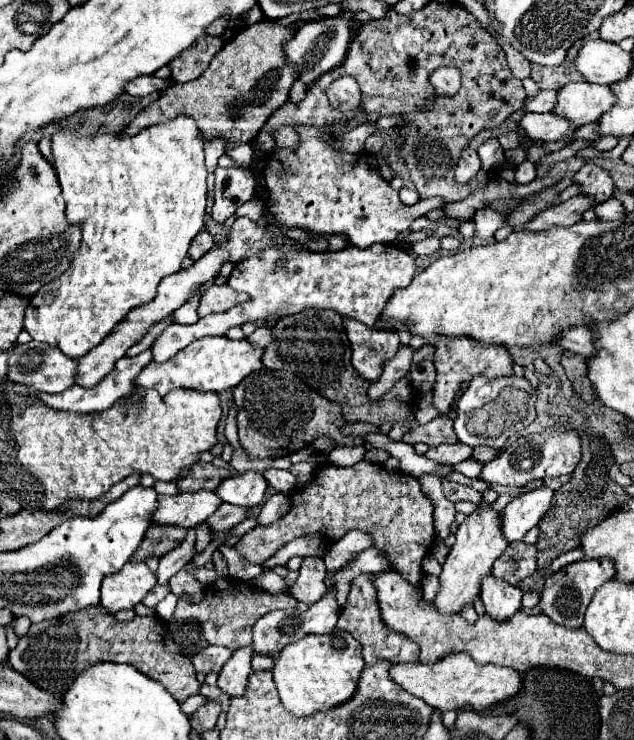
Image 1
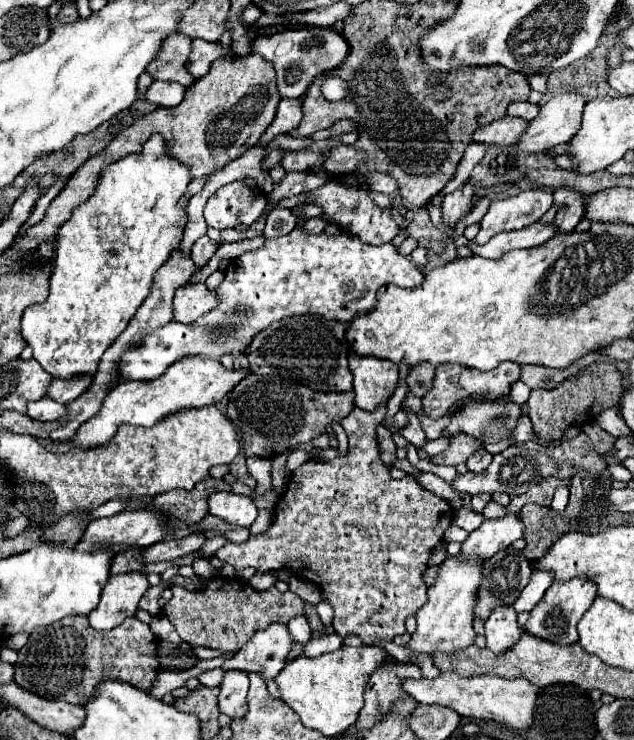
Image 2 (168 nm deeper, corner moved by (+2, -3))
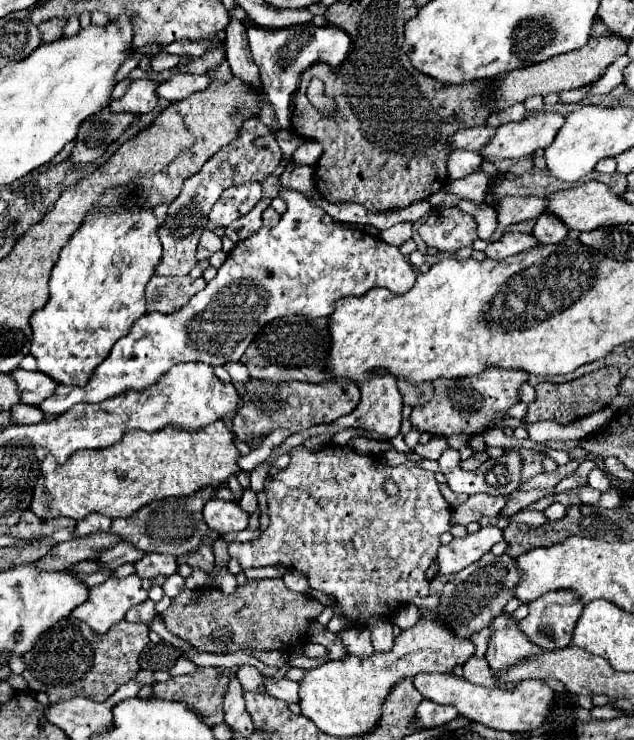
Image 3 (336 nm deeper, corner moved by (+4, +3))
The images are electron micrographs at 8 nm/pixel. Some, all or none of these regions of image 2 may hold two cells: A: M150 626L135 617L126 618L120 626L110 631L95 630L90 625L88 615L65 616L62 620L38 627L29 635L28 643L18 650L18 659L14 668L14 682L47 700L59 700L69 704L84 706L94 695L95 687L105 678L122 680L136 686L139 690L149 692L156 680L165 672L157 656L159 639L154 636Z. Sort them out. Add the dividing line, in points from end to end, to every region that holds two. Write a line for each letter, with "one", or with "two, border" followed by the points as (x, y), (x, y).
A: one

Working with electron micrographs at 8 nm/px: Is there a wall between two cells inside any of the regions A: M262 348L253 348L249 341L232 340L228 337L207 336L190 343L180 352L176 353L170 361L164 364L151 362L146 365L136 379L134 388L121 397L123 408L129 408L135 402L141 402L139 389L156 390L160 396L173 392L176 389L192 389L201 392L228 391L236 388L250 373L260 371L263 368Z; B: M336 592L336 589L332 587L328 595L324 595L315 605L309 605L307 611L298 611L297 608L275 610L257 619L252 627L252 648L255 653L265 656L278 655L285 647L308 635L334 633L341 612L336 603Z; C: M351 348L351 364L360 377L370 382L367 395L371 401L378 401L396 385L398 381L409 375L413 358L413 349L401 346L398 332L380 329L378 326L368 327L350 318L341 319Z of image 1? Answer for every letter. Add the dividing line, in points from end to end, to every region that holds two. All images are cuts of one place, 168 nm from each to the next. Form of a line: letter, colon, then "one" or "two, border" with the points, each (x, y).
A: one
B: one
C: two, border (400, 345), (395, 354), (382, 365), (380, 376), (371, 384)

